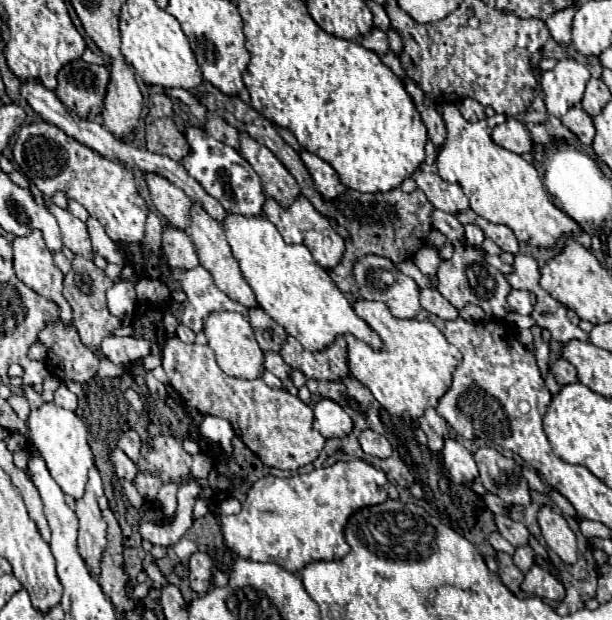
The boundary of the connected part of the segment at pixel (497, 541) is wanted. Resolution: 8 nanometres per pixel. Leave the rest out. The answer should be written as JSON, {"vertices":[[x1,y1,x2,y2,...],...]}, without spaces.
{"vertices":[[493,531,493,533,489,535,489,543,491,543,497,551,505,551,505,553,509,553,509,555,513,555,513,551,515,551,515,547,513,547,509,541,505,541,497,531]]}

